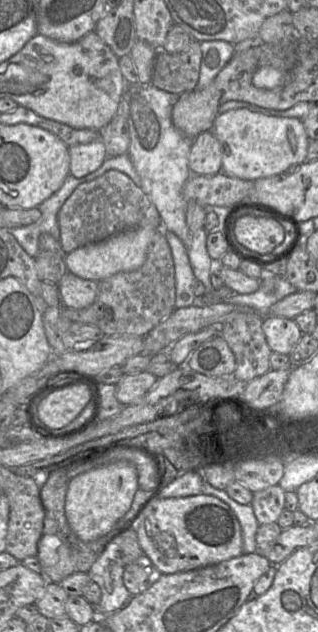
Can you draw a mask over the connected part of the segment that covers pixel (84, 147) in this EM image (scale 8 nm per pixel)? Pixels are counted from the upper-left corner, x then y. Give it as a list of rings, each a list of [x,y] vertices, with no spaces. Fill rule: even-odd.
[[[101,140],[71,146],[69,154],[70,174],[76,178],[82,178],[96,171],[108,157]]]

